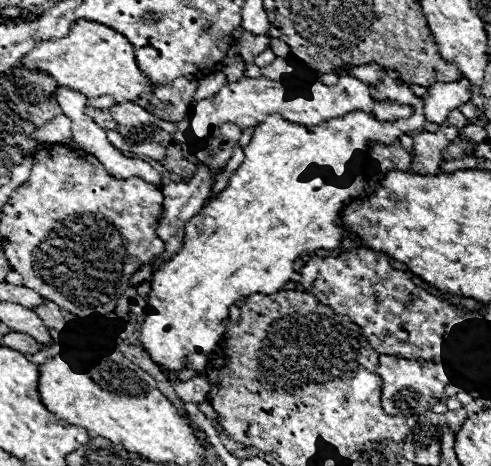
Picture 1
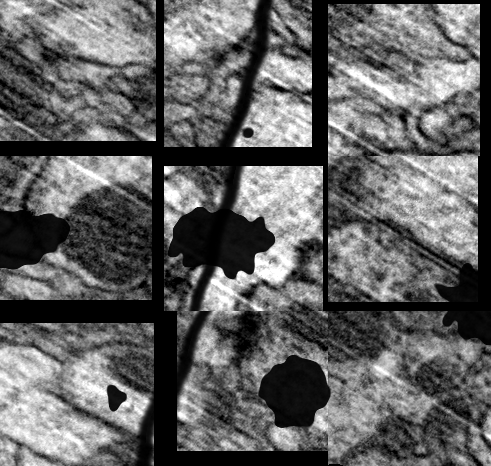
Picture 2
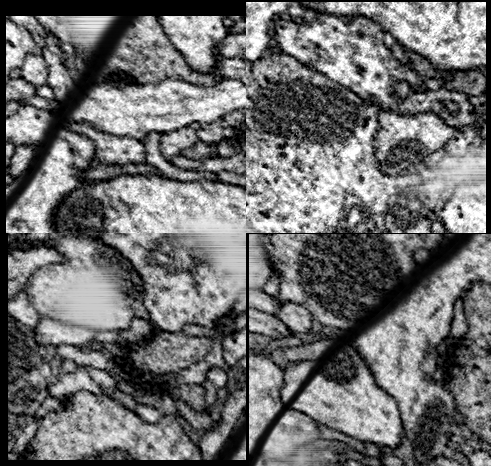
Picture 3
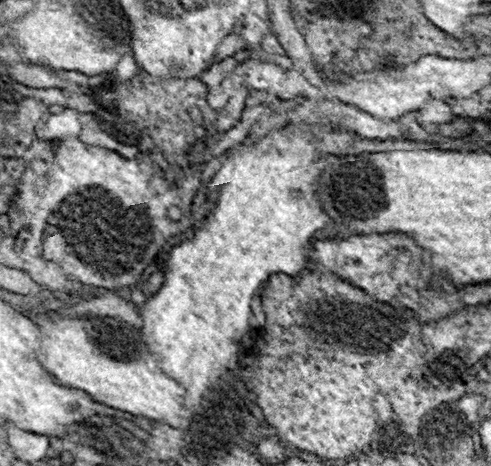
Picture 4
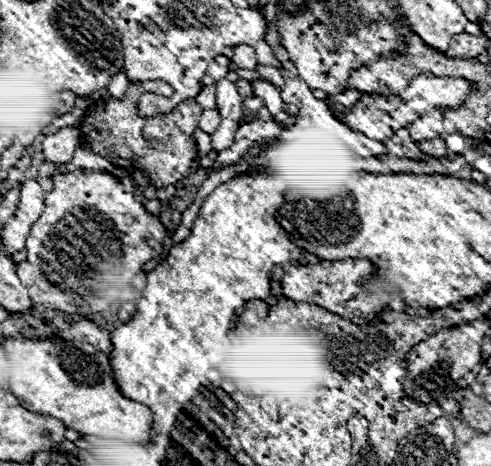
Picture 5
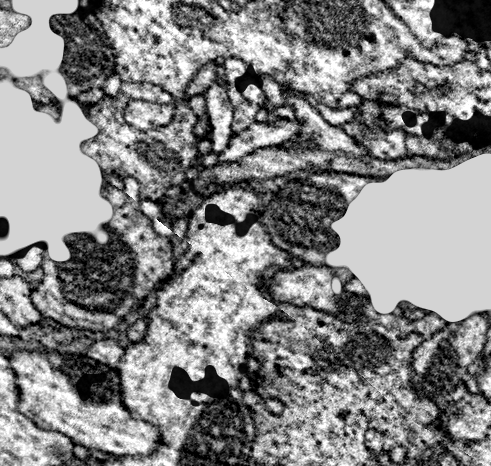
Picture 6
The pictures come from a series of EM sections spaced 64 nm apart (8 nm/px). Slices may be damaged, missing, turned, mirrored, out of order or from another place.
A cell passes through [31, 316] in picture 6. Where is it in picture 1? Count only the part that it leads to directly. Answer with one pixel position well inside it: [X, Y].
[51, 315]

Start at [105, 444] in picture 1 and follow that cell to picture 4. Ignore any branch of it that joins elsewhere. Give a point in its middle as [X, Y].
[97, 442]

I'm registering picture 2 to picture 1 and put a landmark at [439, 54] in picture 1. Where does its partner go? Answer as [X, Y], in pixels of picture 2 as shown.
[446, 35]

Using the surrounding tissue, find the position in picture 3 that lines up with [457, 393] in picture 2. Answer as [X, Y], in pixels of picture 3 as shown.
[419, 178]

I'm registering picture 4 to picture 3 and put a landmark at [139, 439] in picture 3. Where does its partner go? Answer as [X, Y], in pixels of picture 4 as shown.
[117, 175]

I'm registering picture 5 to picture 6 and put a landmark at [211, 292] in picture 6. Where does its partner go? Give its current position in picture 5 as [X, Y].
[196, 275]

